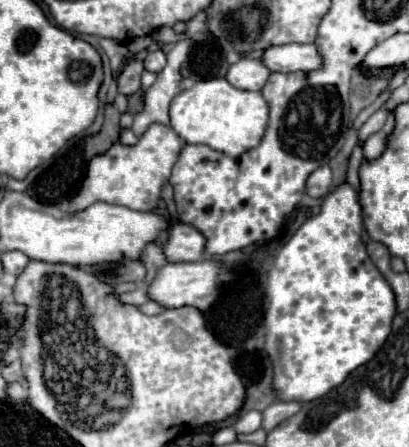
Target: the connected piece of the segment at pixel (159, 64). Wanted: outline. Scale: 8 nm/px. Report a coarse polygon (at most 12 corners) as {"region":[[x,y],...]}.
{"region":[[158,48],[146,56],[144,68],[160,72],[166,64],[164,52]]}

